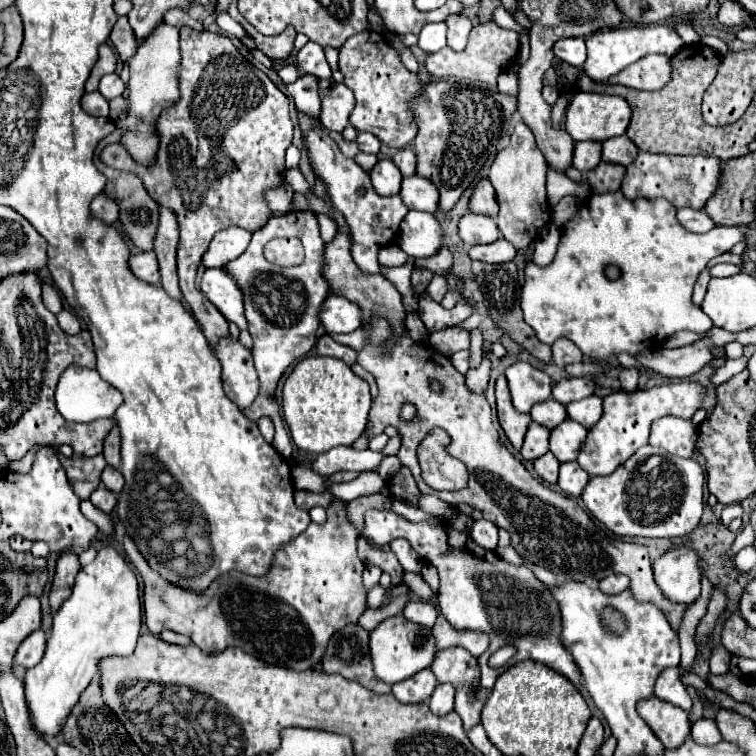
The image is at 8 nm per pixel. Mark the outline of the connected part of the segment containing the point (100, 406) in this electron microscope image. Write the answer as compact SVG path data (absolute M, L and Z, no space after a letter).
M70 365L60 375L60 381L56 387L56 407L58 407L60 415L72 423L92 423L92 421L98 421L104 417L112 417L116 413L116 409L122 405L122 401L124 401L122 393L116 387L112 387L110 383L106 383L98 375L98 371L84 369L78 365Z

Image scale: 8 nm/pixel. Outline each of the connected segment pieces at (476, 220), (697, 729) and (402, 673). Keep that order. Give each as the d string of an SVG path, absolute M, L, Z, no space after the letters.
M468 213L460 219L460 237L468 247L472 247L472 245L480 245L480 243L498 241L500 231L496 227L496 219L492 219L488 215Z
M698 719L692 723L692 731L690 737L698 743L698 745L716 745L718 741L722 741L722 735L718 733L716 721L714 719Z
M396 615L396 617L382 621L370 633L370 655L372 655L376 677L384 683L390 683L390 685L400 683L400 681L412 677L414 673L430 667L436 657L436 651L438 649L436 649L436 639L432 635L432 629L430 629L430 633L428 633L428 629L422 631L420 625L408 621L404 615Z

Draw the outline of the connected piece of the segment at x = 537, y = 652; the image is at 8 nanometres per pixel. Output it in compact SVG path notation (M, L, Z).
M366 511L366 529L364 537L374 545L390 543L392 539L408 539L412 549L422 561L428 561L438 569L440 575L440 589L438 589L438 605L442 615L456 627L456 629L480 629L486 631L492 639L488 651L480 655L480 685L484 689L492 689L494 681L506 667L490 669L488 657L502 645L514 643L518 653L508 661L514 665L518 661L530 659L544 663L564 677L568 677L574 685L580 683L578 667L566 649L562 649L560 637L560 619L558 619L558 605L554 605L554 597L546 593L544 583L540 583L528 567L516 567L502 561L496 551L482 549L472 541L472 537L464 531L458 531L448 525L448 521L430 523L420 521L412 523L396 513L390 511Z

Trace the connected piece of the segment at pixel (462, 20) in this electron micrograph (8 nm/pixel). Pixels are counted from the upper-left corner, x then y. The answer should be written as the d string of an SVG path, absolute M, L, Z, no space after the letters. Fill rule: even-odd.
M452 15L446 19L448 25L448 47L454 51L462 51L468 43L468 33L472 29L472 23L464 15Z

